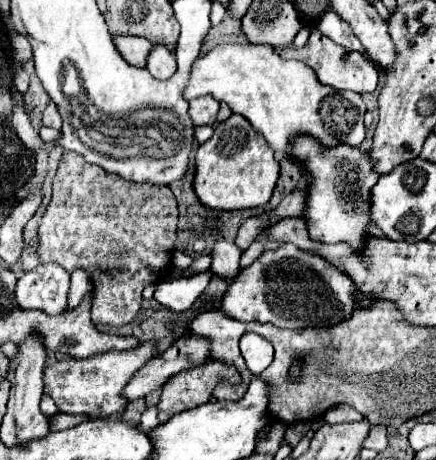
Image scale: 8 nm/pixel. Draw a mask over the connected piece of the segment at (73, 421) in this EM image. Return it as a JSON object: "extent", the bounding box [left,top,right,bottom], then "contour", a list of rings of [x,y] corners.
{"extent":[51,413,87,431],"contour":[[[57,413],[55,419],[53,419],[53,423],[51,423],[51,429],[53,429],[53,431],[69,429],[69,427],[73,427],[73,425],[77,425],[77,423],[85,421],[85,419],[87,419],[87,417],[69,417],[67,413]]]}

